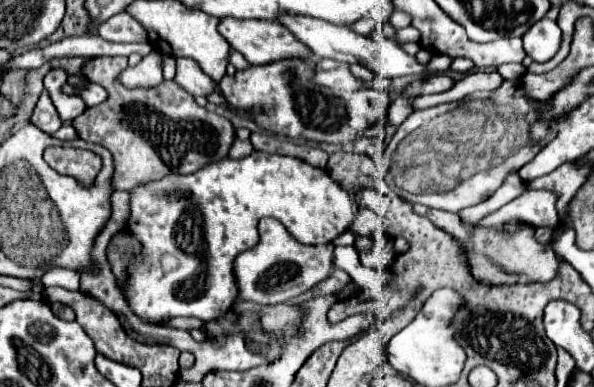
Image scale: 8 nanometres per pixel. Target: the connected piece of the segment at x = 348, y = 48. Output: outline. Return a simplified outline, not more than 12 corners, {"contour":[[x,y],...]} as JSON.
{"contour":[[281,16],[317,58],[363,64],[383,78],[446,71],[452,58],[417,62],[397,40],[389,54],[349,26]]}

